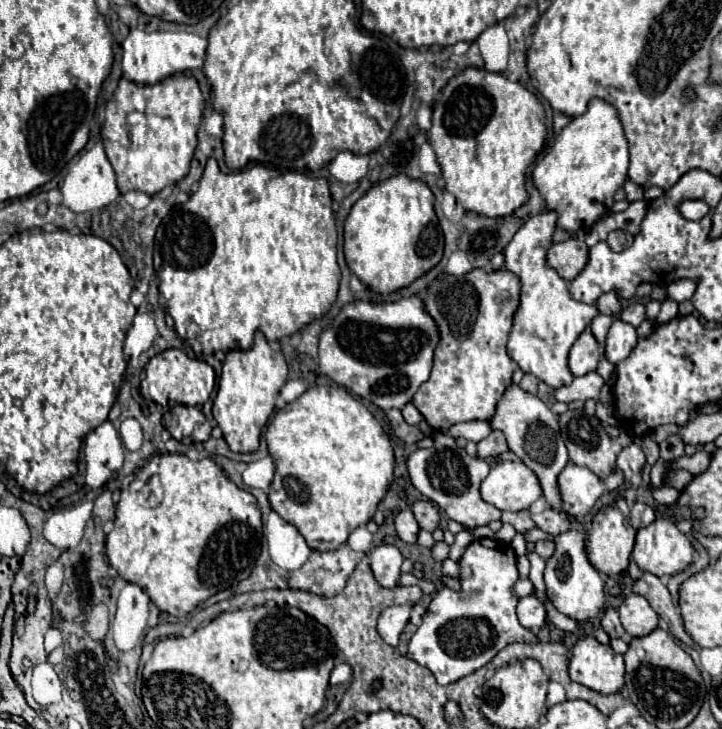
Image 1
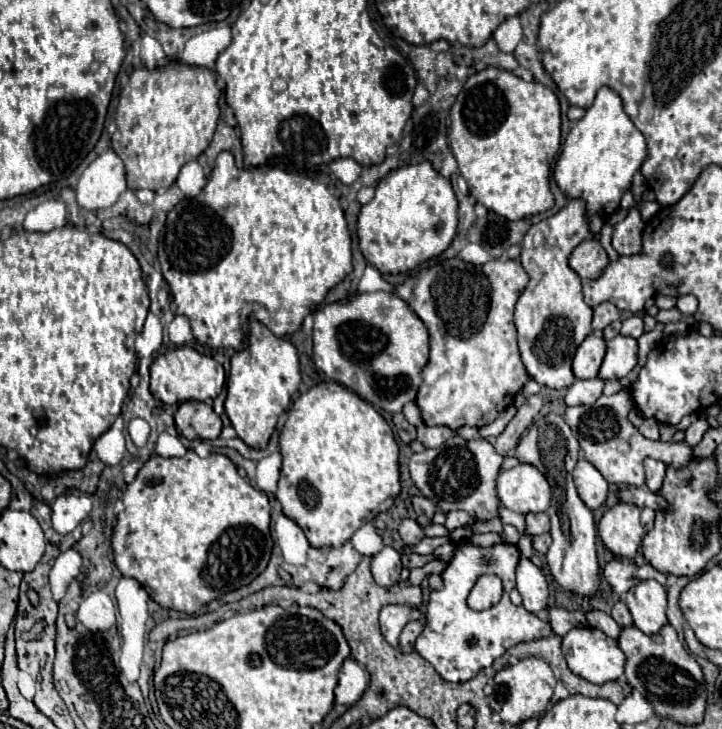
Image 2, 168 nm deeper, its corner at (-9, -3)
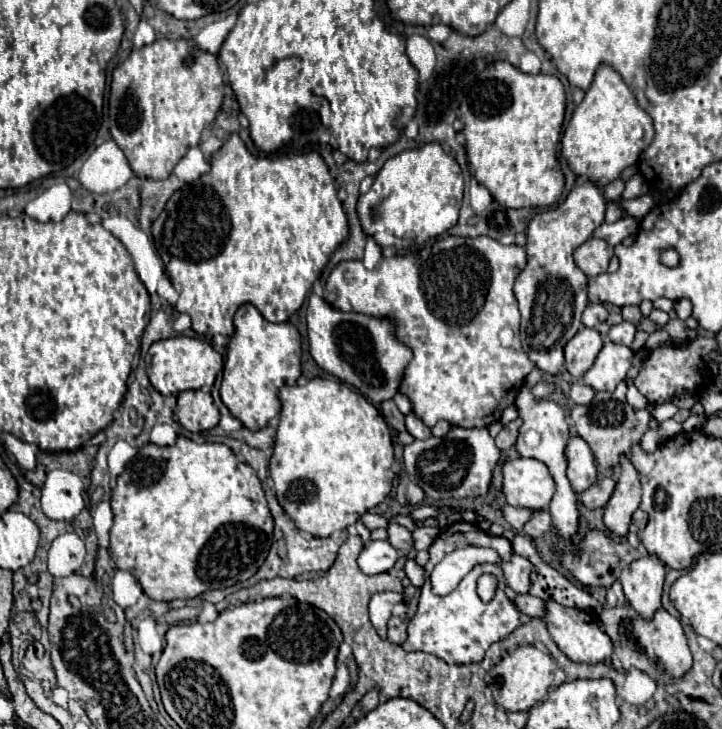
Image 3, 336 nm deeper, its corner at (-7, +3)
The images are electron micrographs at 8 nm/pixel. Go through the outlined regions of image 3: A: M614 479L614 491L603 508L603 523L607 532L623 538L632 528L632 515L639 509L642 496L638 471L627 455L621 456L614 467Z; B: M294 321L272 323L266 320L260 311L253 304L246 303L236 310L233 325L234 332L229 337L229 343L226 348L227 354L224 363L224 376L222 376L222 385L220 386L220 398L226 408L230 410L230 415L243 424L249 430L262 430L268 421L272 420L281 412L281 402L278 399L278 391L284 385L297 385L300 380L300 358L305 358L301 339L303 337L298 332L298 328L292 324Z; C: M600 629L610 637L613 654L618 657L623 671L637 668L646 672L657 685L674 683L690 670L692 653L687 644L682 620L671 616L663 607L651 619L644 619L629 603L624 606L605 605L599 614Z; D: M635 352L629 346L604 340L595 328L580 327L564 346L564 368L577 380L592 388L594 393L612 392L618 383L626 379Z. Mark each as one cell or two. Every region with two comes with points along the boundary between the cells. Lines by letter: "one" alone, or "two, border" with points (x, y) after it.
A: one
B: one
C: one
D: two, border (604, 340), (593, 364), (583, 374), (581, 380)

